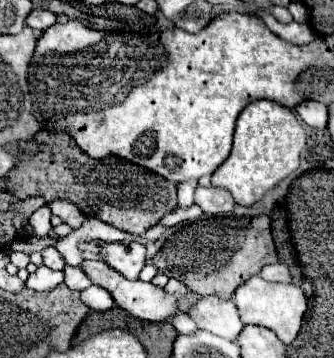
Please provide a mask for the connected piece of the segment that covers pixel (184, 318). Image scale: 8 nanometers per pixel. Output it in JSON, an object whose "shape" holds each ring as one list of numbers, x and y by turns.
{"shape":[[182,312,176,318,172,318,172,324,180,334,194,334,198,330,196,322,192,322,192,318,188,314,182,314]]}

